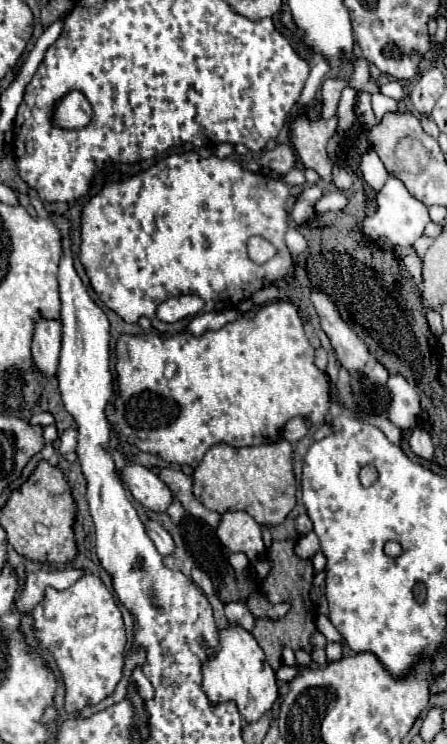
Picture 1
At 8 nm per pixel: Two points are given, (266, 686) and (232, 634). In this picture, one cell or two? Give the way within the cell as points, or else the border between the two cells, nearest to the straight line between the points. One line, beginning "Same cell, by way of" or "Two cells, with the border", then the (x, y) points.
Same cell, by way of (261, 682)

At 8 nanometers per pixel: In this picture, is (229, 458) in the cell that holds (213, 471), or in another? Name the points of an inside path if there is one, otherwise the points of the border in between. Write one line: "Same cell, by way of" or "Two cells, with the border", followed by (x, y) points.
Same cell, by way of (218, 457)

